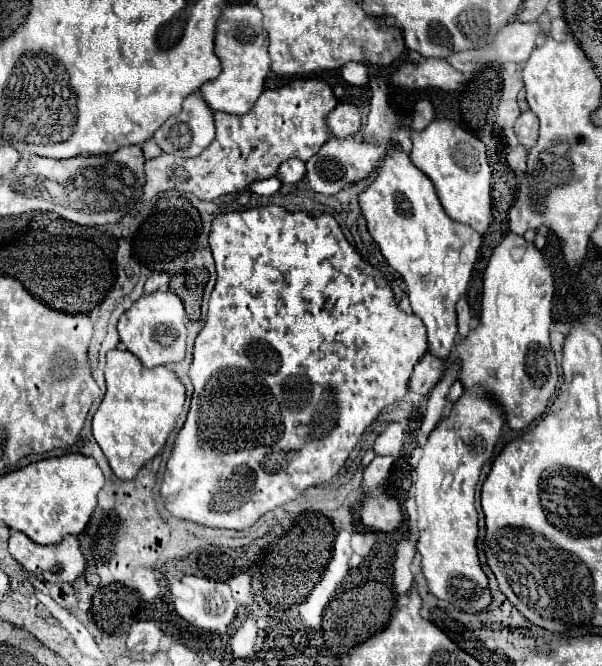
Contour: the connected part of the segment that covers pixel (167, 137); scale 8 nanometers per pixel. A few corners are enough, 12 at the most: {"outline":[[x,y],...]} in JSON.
{"outline":[[198,93],[184,99],[154,143],[196,157],[214,139],[212,109]]}

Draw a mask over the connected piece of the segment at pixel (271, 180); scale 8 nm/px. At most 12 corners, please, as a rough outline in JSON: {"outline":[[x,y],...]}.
{"outline":[[276,177],[258,179],[250,185],[252,193],[274,195],[280,189]]}

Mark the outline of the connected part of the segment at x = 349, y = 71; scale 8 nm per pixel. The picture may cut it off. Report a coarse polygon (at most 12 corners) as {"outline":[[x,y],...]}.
{"outline":[[350,61],[340,73],[352,85],[366,85],[366,67]]}

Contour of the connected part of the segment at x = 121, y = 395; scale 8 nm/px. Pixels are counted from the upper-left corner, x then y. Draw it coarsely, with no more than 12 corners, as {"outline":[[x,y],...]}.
{"outline":[[108,351],[94,439],[118,479],[164,449],[184,407],[166,367]]}

